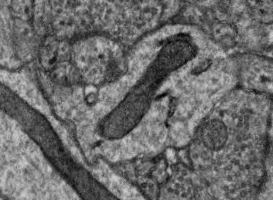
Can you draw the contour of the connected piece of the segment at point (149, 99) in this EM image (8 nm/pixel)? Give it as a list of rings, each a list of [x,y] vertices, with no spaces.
[[[168,22],[142,36],[126,52],[125,71],[115,80],[106,82],[98,87],[94,85],[84,85],[82,82],[72,85],[58,84],[52,80],[49,73],[41,67],[39,62],[36,63],[36,73],[39,85],[50,102],[54,114],[70,128],[85,159],[89,163],[94,163],[98,158],[104,158],[112,166],[127,161],[134,161],[141,157],[157,159],[162,156],[166,148],[175,148],[177,150],[180,148],[188,148],[202,121],[230,91],[239,87],[239,67],[233,51],[228,50],[222,44],[216,42],[211,35],[205,33],[200,27],[186,23],[175,24]]]

